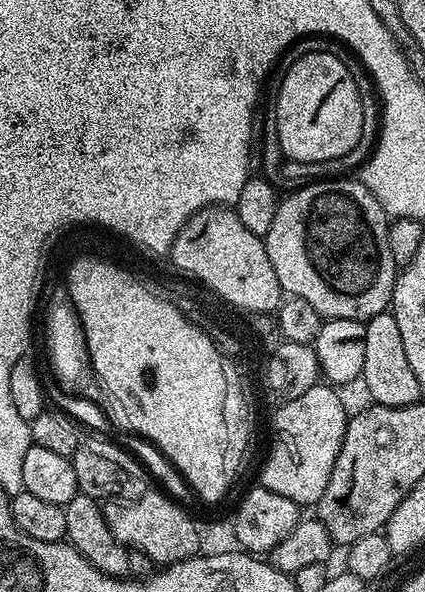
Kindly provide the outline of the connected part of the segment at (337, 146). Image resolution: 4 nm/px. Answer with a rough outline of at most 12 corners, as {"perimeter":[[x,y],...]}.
{"perimeter":[[330,49],[292,61],[273,109],[284,159],[345,156],[365,125]]}

